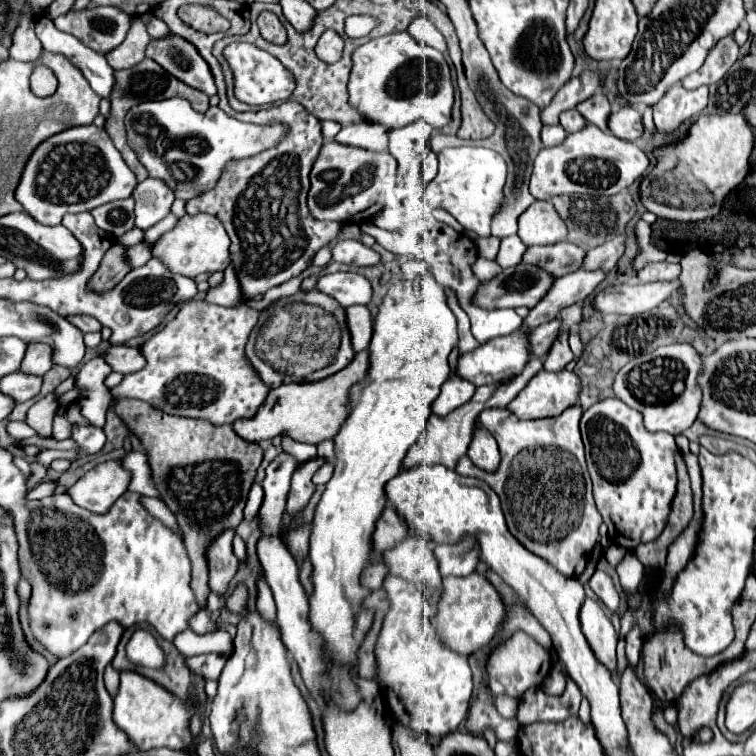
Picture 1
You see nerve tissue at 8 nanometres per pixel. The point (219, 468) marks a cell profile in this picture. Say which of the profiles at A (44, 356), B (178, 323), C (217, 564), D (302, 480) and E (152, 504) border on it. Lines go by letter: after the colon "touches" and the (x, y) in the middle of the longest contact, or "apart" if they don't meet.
A: apart
B: touches (170, 413)
C: touches (205, 556)
D: apart
E: touches (173, 515)

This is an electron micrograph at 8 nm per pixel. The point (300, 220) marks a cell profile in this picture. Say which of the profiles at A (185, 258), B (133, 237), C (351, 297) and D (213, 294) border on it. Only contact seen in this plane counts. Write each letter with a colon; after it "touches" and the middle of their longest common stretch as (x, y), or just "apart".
A: touches (220, 224)
B: apart
C: apart
D: touches (238, 282)

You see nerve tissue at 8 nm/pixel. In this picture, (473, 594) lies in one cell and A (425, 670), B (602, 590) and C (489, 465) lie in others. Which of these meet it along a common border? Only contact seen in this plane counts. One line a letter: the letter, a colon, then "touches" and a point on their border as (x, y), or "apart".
A: touches (443, 640)
B: apart
C: apart

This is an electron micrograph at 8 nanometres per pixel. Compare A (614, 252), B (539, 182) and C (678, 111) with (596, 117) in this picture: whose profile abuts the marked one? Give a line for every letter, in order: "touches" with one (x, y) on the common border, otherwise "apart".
A: apart
B: touches (598, 127)
C: apart

